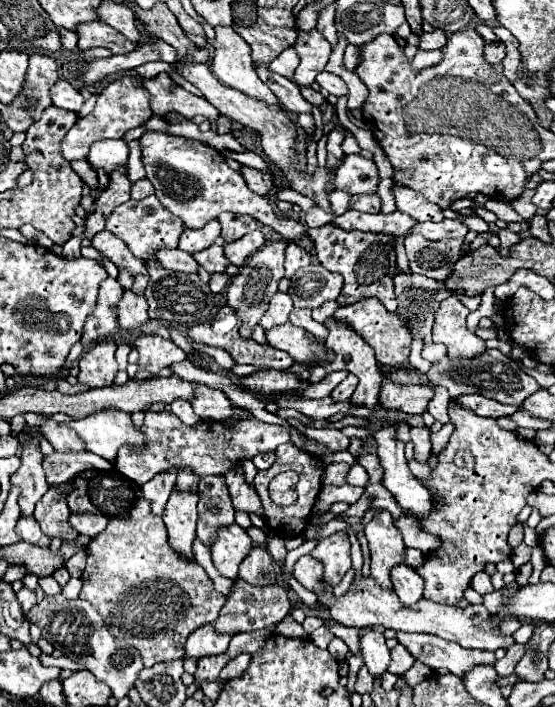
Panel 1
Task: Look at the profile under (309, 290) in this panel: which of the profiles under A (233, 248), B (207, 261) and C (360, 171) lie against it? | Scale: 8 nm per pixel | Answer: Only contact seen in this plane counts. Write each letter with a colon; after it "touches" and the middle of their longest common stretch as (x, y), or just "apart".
A: apart
B: apart
C: apart

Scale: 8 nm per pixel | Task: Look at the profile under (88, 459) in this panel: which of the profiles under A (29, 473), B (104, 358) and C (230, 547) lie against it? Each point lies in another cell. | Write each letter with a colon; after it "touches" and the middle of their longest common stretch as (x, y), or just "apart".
A: touches (44, 472)
B: apart
C: apart

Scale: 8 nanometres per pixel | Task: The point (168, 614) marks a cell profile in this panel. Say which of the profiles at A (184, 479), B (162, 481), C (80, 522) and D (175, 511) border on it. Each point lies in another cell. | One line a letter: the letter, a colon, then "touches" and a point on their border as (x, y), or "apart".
A: apart
B: touches (150, 506)
C: touches (102, 531)
D: touches (168, 541)

